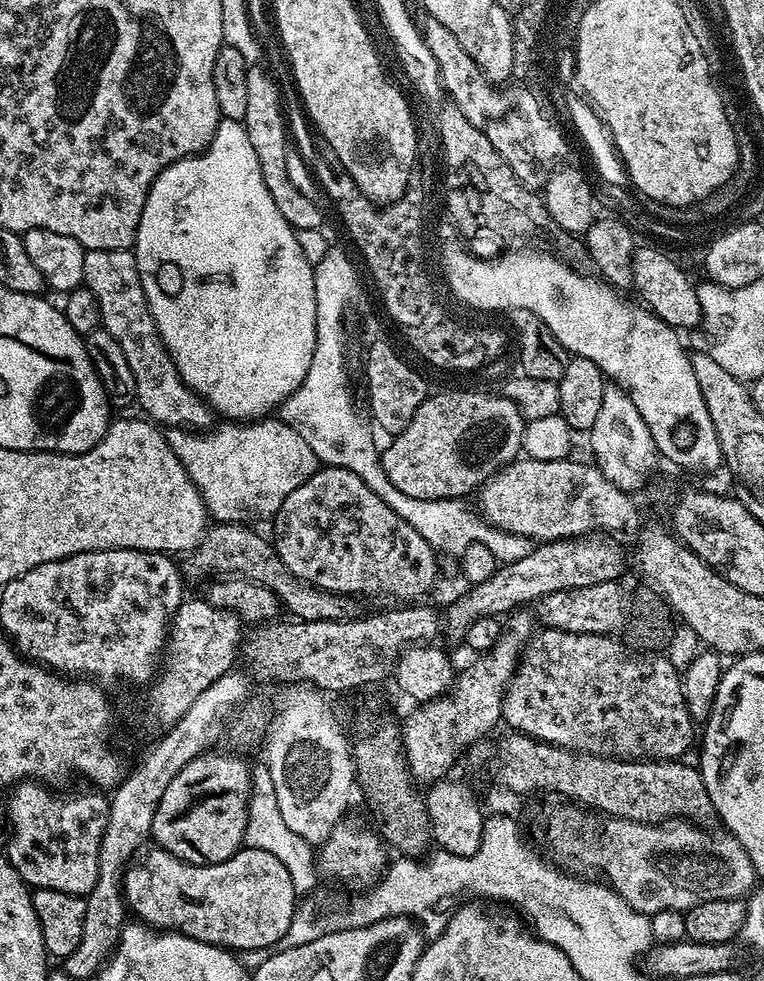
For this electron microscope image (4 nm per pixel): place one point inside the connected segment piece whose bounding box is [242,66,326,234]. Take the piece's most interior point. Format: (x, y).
(270, 138)

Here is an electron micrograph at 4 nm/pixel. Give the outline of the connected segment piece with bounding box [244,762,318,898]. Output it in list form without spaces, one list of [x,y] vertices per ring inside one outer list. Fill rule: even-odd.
[[[257,762],[257,764],[251,765],[251,769],[252,789],[248,795],[248,817],[246,818],[244,844],[249,848],[266,850],[266,854],[274,854],[274,858],[278,858],[278,862],[282,862],[282,866],[286,866],[297,897],[307,897],[307,892],[314,891],[316,880],[318,881],[316,852],[313,845],[308,844],[306,838],[298,838],[298,834],[294,834],[294,830],[290,830],[290,826],[286,826],[286,821],[282,818],[278,806],[278,794],[274,794],[274,782],[270,778],[268,765]]]

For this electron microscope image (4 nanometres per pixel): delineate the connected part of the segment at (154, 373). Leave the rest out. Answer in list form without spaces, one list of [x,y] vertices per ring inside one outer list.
[[[88,250],[84,254],[84,284],[88,289],[94,294],[94,298],[98,298],[98,310],[102,310],[102,318],[100,323],[105,330],[108,331],[110,335],[114,338],[114,342],[118,342],[118,346],[122,346],[122,354],[124,359],[128,363],[130,374],[134,374],[133,386],[134,400],[136,398],[137,402],[140,403],[140,408],[147,419],[155,422],[157,425],[163,426],[165,429],[170,428],[183,428],[185,430],[208,430],[213,427],[212,416],[214,417],[214,409],[208,404],[208,401],[204,400],[198,393],[193,392],[187,384],[184,383],[184,379],[178,374],[178,370],[174,366],[174,362],[170,358],[170,354],[164,349],[164,343],[162,338],[158,334],[156,329],[156,323],[154,318],[150,314],[148,309],[148,303],[146,302],[146,294],[142,290],[142,282],[140,281],[140,275],[136,269],[136,258],[131,251],[128,250]]]

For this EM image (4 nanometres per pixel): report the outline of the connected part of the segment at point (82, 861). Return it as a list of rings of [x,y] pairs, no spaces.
[[[29,778],[13,784],[7,793],[8,824],[12,827],[8,832],[8,861],[12,863],[14,870],[18,870],[29,889],[62,890],[62,894],[86,897],[90,890],[94,890],[94,882],[98,880],[98,854],[102,834],[106,834],[109,797],[100,790],[59,796],[48,788],[51,787],[47,783]]]

